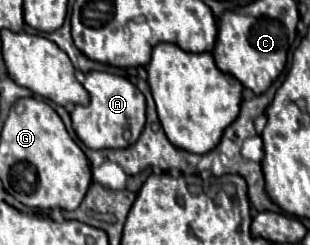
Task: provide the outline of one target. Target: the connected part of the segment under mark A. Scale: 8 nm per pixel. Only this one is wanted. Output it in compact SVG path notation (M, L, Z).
M89 72L83 86L89 92L91 102L89 106L75 106L71 110L73 130L77 138L91 150L115 150L135 144L145 126L145 96L141 90L127 78L109 72Z

